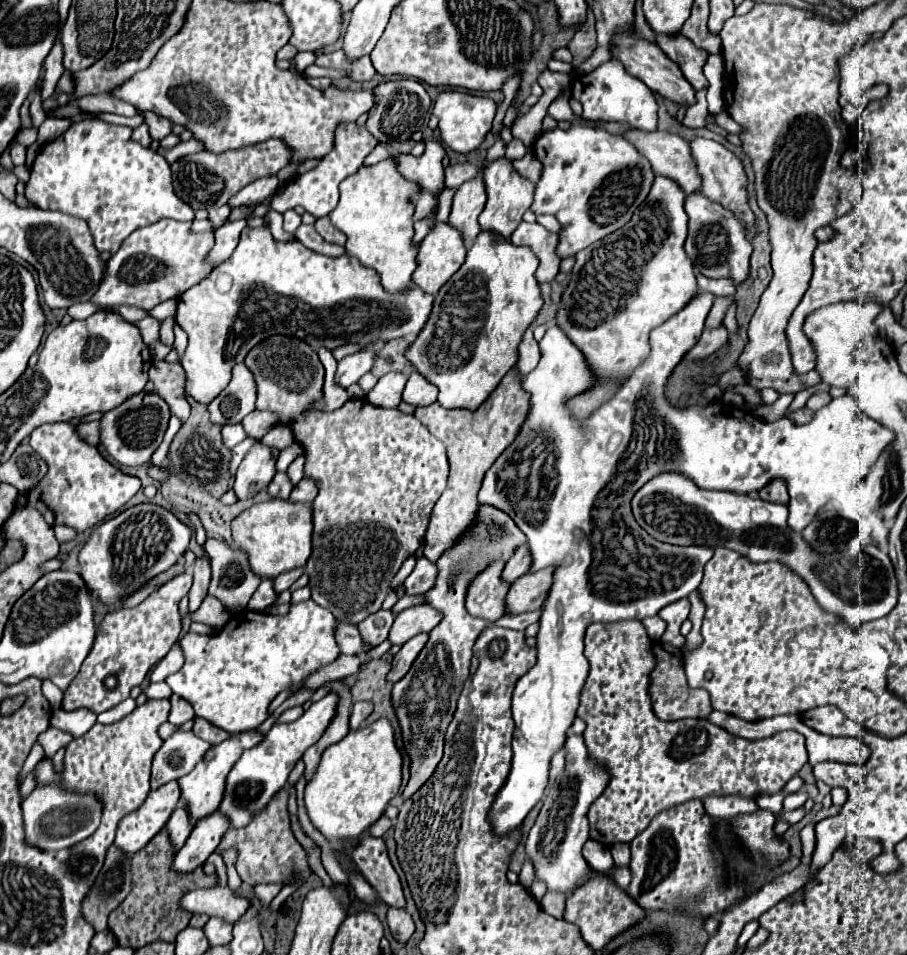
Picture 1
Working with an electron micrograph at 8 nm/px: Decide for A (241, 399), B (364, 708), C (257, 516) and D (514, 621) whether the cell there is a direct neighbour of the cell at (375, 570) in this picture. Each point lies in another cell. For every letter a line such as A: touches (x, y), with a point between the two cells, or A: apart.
A: touches (254, 381)
B: apart
C: touches (311, 535)
D: apart

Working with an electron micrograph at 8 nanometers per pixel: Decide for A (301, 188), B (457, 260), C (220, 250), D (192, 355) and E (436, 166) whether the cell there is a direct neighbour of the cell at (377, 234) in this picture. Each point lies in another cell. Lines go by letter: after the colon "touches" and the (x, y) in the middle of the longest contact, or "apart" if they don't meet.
A: touches (339, 187)
B: touches (416, 266)
C: apart
D: touches (377, 274)
E: touches (402, 174)

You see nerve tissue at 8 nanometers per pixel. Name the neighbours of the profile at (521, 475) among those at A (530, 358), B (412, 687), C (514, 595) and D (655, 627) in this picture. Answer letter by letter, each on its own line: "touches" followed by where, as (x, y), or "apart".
A: touches (536, 364)
B: touches (509, 516)
C: touches (550, 584)
D: touches (648, 616)

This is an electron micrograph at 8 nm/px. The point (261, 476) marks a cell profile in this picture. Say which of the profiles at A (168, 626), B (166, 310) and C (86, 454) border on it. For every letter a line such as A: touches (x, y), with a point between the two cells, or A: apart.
A: apart
B: apart
C: apart

